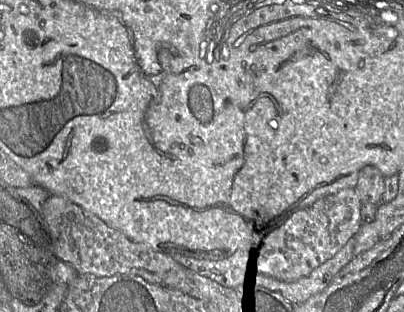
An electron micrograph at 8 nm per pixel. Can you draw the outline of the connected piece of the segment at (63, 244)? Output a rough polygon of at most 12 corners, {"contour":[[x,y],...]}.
{"contour":[[63,196],[42,206],[55,256],[79,275],[163,285],[185,269]]}

